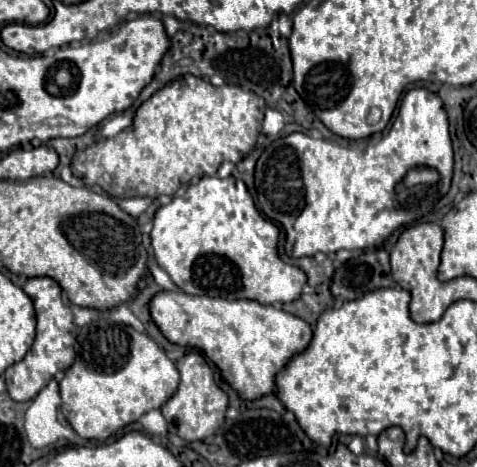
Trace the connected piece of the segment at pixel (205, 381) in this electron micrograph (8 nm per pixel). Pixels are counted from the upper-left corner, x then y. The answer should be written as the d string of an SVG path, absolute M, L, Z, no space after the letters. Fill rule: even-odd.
M191 351L177 361L181 373L181 383L177 391L161 407L163 417L169 423L169 433L181 437L183 441L203 441L211 437L225 421L225 409L229 405L229 395L215 383L213 369L199 351Z

